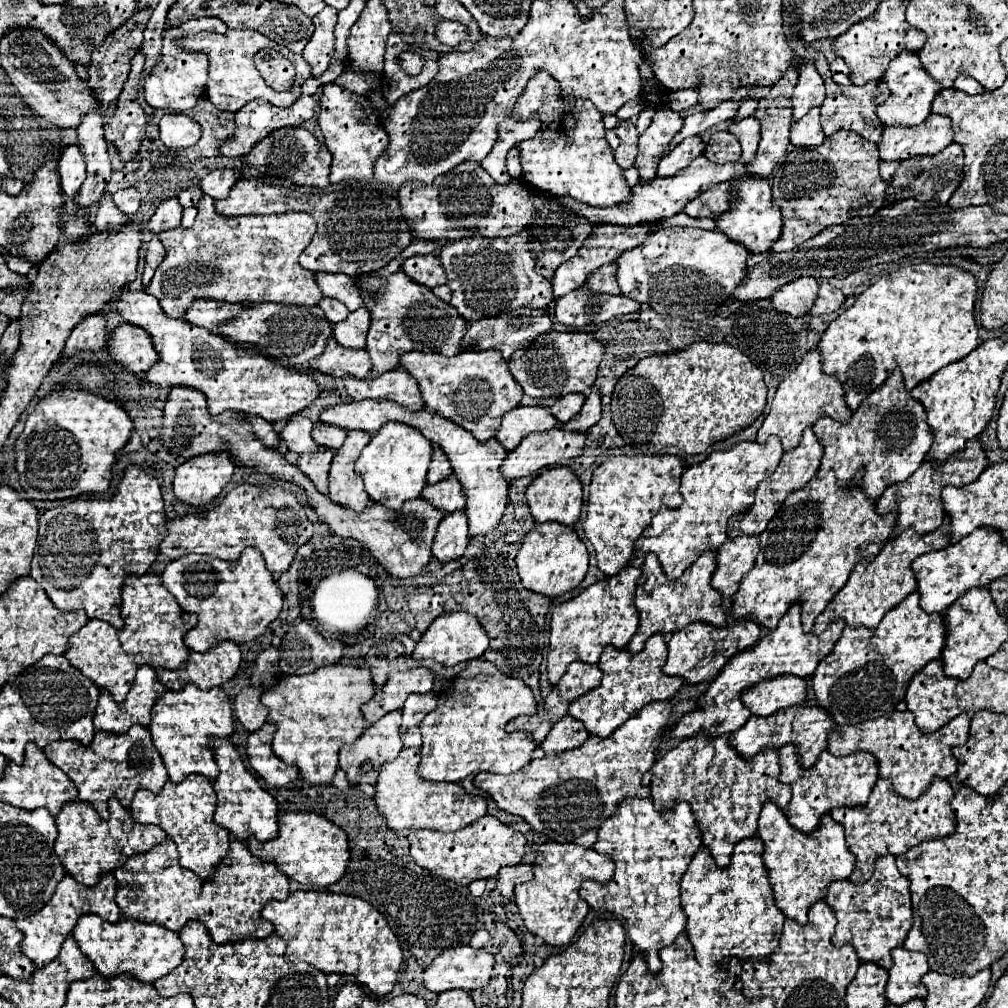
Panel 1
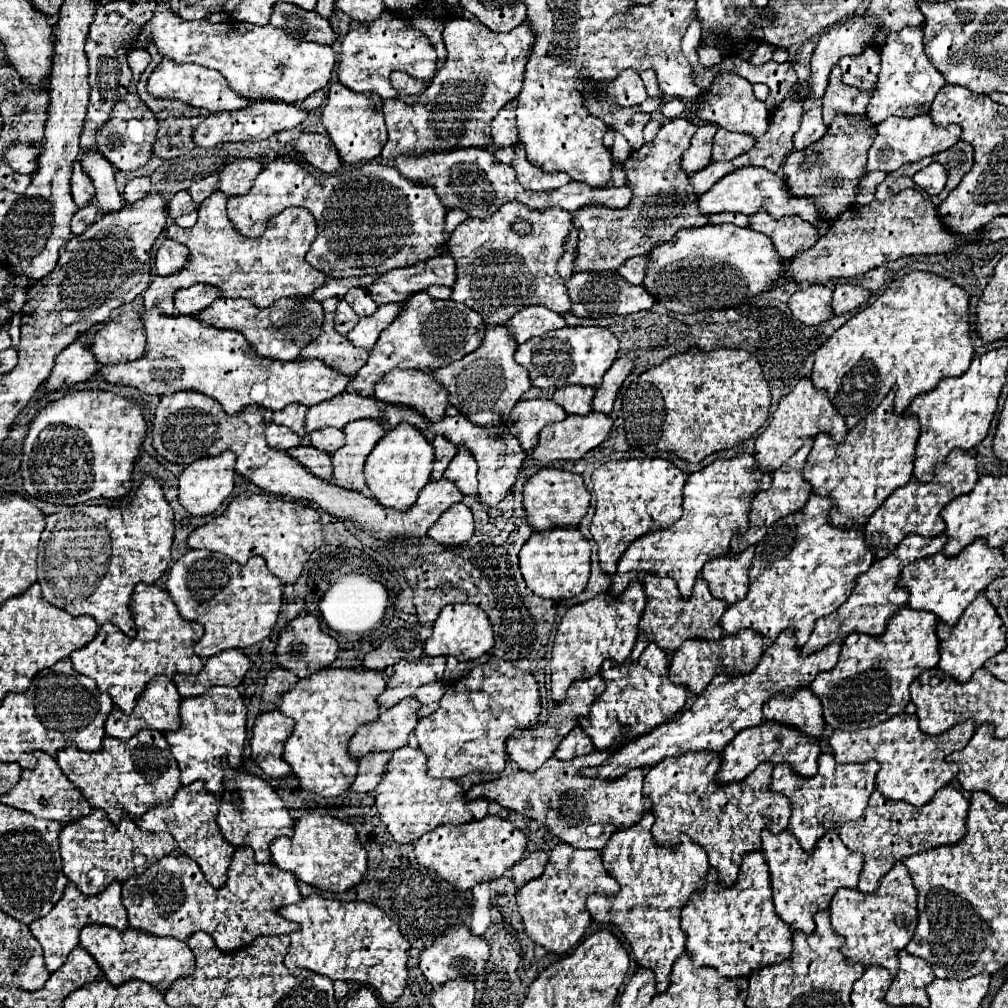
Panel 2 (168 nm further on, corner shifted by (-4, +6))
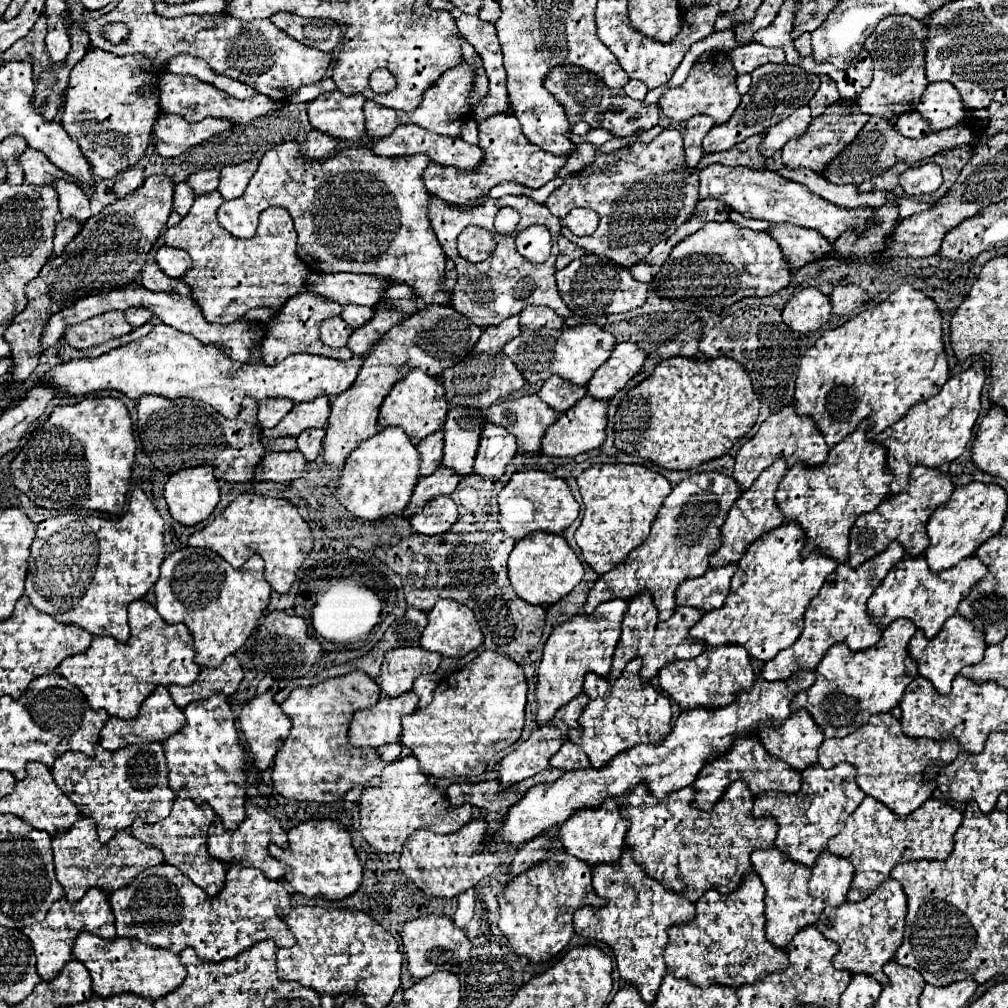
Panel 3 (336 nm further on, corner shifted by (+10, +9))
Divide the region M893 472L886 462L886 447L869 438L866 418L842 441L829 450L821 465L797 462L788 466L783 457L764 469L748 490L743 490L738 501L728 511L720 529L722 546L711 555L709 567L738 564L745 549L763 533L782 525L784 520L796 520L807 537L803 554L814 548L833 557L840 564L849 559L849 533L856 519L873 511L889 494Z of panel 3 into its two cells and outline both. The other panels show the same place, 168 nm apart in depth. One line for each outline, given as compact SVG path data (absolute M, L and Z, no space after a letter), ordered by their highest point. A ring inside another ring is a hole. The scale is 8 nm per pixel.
M866 418L842 441L829 450L821 465L797 462L786 470L776 490L785 520L796 520L807 537L803 554L814 548L833 557L840 564L849 559L849 533L856 519L873 511L889 494L893 472L886 462L886 447L869 438L869 420Z
M783 457L776 458L776 461L764 469L757 479L755 479L748 490L743 490L738 501L732 505L728 511L726 520L720 529L722 546L711 555L709 567L723 567L730 563L738 564L740 558L745 553L745 549L756 540L757 537L763 536L763 533L774 529L774 527L784 523L784 515L776 502L776 490L778 489L781 478L784 478L786 470L789 469L786 460Z

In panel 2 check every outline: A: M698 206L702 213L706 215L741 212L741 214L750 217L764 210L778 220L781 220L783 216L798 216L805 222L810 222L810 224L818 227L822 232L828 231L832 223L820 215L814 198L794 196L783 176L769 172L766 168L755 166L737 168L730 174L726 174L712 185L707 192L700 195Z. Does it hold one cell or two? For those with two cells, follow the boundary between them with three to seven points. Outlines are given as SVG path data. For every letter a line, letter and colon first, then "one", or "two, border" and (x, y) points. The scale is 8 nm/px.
A: one

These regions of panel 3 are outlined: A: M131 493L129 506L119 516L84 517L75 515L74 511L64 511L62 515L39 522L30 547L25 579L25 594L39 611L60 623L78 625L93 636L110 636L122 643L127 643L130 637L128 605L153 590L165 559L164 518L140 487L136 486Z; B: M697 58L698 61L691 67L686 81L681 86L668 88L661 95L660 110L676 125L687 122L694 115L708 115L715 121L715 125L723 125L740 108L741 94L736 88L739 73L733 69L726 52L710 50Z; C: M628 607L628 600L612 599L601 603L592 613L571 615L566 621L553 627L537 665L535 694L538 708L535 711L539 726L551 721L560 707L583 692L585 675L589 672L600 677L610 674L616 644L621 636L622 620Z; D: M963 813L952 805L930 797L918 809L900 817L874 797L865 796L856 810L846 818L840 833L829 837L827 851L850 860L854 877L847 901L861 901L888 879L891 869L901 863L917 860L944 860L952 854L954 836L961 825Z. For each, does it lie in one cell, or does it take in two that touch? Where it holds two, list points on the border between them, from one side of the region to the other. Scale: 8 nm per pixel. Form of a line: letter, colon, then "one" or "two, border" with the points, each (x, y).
A: one
B: one
C: one
D: one

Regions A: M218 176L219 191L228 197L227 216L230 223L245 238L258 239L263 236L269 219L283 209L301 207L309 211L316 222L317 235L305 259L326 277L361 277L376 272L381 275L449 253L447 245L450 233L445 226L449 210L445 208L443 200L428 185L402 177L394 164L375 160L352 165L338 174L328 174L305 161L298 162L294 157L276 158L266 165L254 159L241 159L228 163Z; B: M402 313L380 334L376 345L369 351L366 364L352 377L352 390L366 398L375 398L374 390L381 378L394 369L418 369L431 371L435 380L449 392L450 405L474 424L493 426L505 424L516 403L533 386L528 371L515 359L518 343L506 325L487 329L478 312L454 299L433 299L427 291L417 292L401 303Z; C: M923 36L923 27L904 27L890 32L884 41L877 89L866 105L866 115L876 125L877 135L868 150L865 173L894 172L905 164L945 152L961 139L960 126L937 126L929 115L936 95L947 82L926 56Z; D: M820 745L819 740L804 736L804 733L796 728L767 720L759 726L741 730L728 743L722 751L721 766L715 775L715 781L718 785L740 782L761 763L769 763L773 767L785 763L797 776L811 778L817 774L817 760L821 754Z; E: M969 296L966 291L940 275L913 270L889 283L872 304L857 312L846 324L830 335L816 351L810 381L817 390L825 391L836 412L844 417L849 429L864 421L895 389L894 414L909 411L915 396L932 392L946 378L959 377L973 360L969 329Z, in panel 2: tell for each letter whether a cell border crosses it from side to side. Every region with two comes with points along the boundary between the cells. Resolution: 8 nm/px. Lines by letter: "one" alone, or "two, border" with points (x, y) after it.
A: two, border (265, 165), (245, 194), (232, 196), (228, 199)
B: two, border (487, 329), (476, 349), (460, 359), (431, 371)
C: two, border (928, 114), (921, 113), (911, 117), (889, 115), (876, 125)
D: one
E: one

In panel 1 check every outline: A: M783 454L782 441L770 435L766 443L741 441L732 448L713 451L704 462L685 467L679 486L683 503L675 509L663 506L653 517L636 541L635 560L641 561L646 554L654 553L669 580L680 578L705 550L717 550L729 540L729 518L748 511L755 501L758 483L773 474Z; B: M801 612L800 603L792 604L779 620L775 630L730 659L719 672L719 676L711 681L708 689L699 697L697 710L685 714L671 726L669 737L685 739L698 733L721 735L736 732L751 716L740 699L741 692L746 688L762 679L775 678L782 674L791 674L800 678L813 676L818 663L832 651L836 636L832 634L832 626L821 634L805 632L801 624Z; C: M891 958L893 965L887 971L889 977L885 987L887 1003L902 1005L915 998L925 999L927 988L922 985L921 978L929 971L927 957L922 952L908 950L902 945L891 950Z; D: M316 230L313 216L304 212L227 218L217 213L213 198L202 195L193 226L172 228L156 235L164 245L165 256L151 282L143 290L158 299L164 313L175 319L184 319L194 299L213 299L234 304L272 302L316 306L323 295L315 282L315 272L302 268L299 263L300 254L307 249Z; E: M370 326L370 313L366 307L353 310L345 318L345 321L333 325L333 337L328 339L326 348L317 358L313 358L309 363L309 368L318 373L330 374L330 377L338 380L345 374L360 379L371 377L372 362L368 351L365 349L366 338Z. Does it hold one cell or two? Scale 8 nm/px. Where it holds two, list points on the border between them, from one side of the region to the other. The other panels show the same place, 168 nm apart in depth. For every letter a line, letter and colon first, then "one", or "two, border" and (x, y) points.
A: one
B: one
C: one
D: one
E: two, border (333, 336), (346, 347), (364, 349)

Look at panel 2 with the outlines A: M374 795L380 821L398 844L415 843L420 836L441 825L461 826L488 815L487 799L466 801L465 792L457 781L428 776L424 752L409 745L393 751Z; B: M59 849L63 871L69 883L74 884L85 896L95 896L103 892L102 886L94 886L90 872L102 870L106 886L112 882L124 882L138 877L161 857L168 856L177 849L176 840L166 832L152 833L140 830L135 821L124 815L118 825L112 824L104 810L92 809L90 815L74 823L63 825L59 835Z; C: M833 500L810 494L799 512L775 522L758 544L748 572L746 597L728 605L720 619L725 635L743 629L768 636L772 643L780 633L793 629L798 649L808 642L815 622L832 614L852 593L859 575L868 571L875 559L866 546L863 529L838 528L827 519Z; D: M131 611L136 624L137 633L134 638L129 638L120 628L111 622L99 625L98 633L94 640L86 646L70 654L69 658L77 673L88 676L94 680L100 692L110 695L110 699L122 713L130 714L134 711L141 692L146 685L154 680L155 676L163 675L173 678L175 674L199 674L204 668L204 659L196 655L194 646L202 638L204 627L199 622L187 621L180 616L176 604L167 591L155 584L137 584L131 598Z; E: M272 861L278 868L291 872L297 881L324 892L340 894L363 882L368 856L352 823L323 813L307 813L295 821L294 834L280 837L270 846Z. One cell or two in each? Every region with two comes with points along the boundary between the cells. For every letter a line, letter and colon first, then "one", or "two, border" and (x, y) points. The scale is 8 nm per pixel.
A: one
B: one
C: one
D: one
E: one

